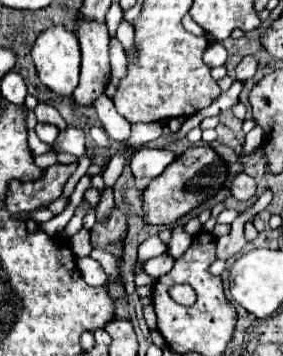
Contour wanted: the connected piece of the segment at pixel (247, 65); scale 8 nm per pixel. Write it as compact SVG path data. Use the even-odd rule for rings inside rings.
M245 56L239 64L237 64L237 80L241 80L241 82L245 82L245 80L249 80L249 78L253 78L253 74L255 74L255 70L257 70L257 60L253 58L253 56Z

